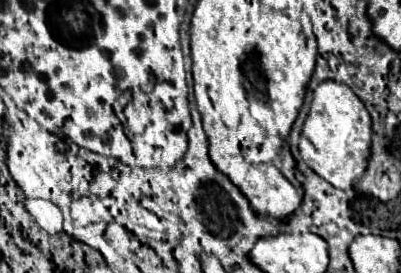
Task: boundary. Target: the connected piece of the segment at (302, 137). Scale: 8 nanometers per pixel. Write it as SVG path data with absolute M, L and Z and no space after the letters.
M325 79L313 91L309 111L301 123L297 149L303 163L327 183L337 189L351 189L355 177L367 169L371 135L371 117L357 93L343 81Z

